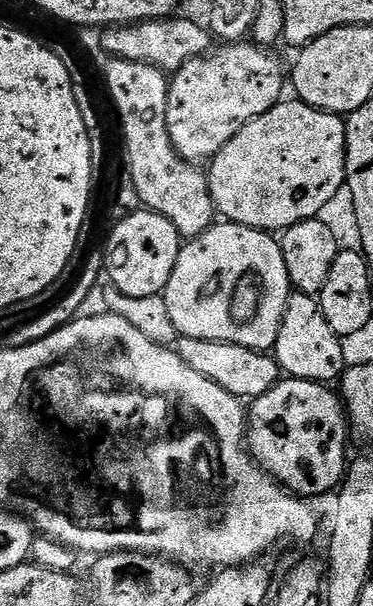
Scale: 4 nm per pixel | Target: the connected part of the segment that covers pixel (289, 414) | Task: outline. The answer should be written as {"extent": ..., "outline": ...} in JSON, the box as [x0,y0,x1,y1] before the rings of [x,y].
{"extent":[246,377,352,500],"outline":[[[283,377],[264,396],[253,399],[248,406],[246,445],[250,457],[271,474],[291,494],[314,500],[317,494],[337,491],[346,476],[348,457],[346,441],[352,438],[352,427],[346,417],[346,407],[339,395],[330,391],[329,385],[309,382],[303,378]]]}

